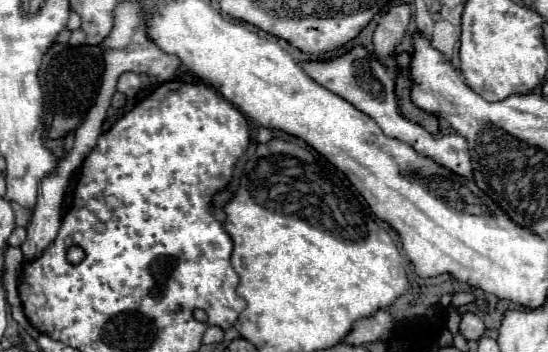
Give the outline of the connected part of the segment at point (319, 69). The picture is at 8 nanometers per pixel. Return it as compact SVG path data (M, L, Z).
M356 46L352 48L348 54L336 58L336 60L328 60L328 62L304 62L302 64L304 72L316 80L320 86L332 90L334 94L342 96L344 100L348 100L350 104L354 104L360 112L364 112L366 116L370 116L388 138L396 138L408 146L412 146L420 156L426 156L430 160L434 160L436 164L452 170L458 176L464 178L472 178L474 174L474 166L470 160L470 152L468 152L468 142L464 136L460 134L446 134L446 136L430 136L430 132L426 132L420 124L410 122L408 118L404 118L398 110L398 98L396 98L396 74L390 72L386 66L382 66L372 54L368 54L364 48Z

